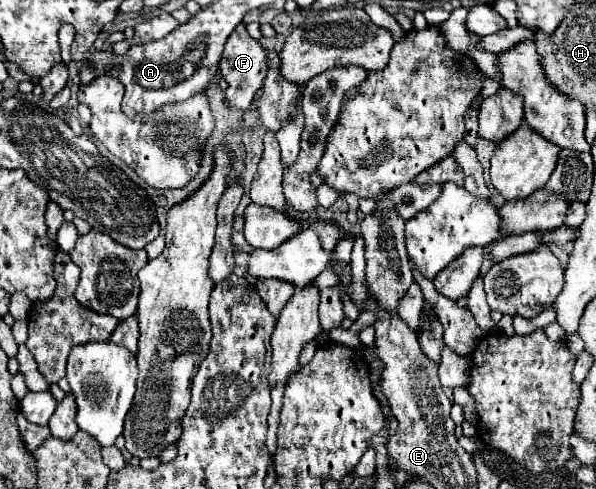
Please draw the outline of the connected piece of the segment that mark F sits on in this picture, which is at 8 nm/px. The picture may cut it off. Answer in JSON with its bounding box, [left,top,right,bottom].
[219,24,267,112]

